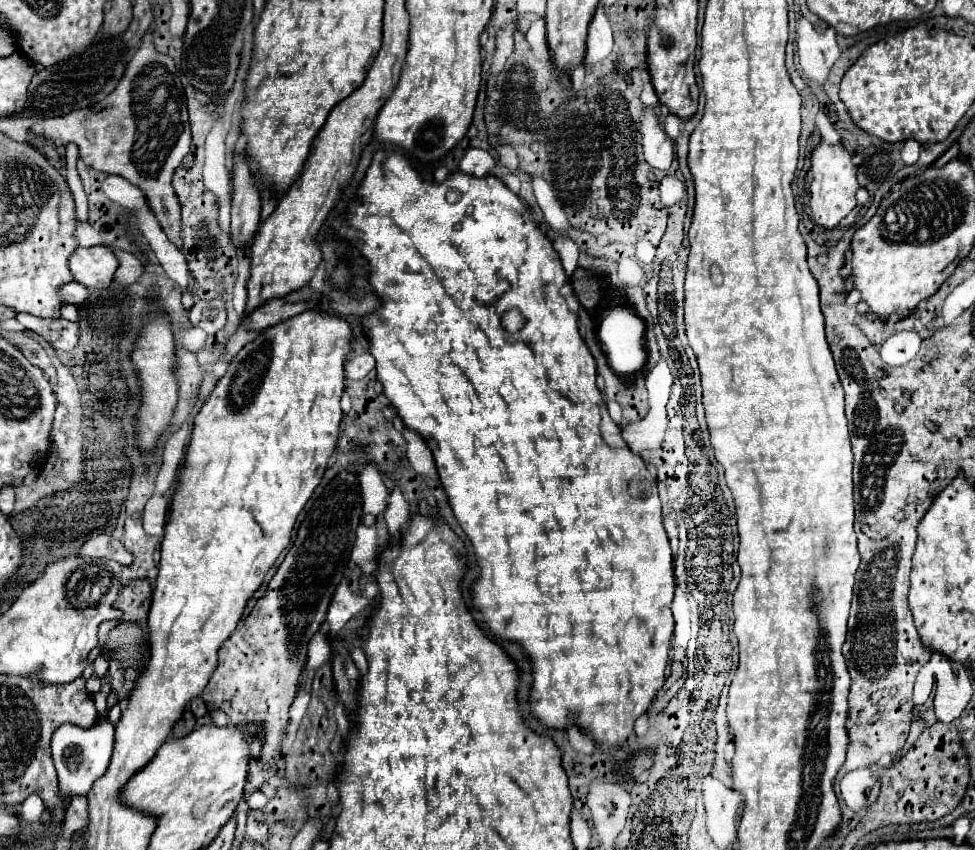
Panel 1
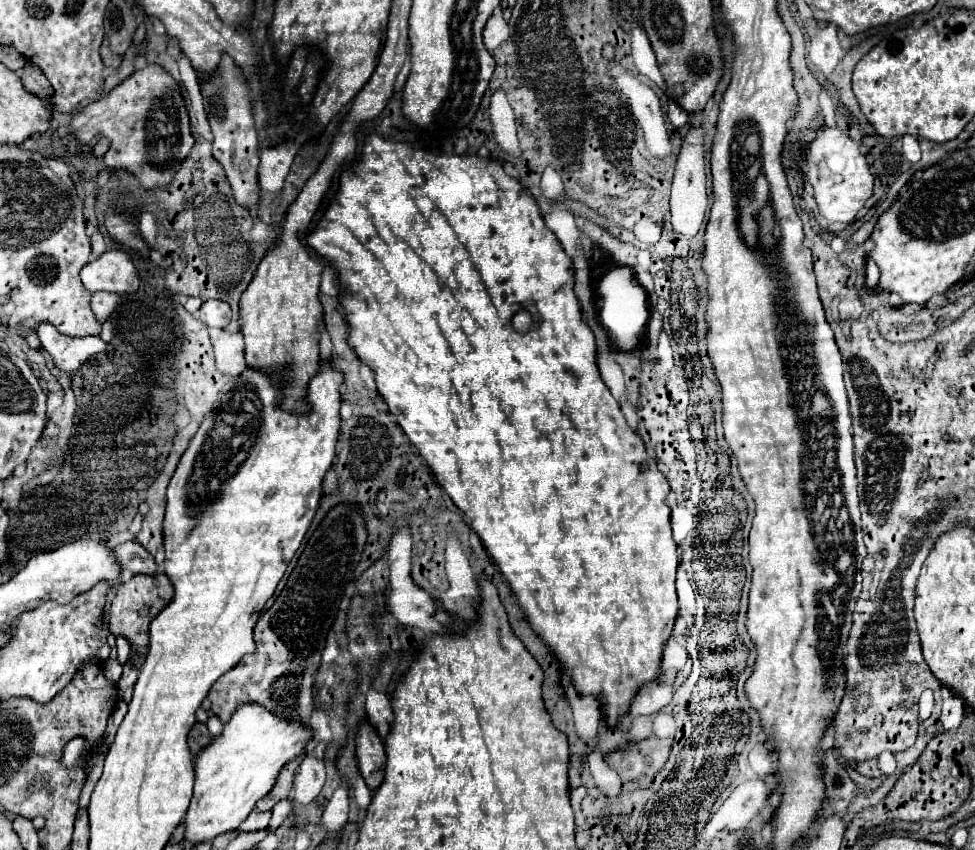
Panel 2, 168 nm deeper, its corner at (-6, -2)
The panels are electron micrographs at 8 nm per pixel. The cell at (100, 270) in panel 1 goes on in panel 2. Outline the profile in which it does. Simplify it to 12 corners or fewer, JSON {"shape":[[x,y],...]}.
{"shape":[[110,249],[80,271],[84,287],[134,293],[140,285],[130,255]]}

